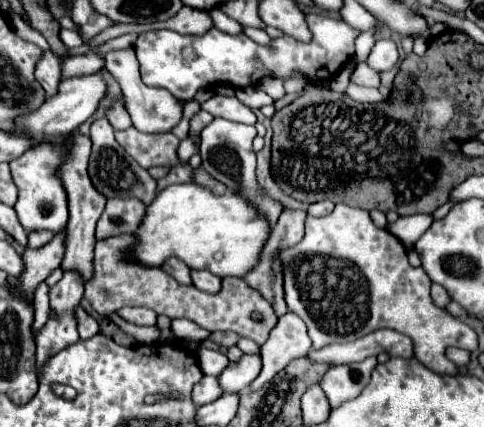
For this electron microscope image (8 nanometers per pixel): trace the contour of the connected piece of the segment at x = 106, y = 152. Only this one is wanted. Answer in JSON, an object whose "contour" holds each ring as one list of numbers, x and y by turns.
{"contour":[[101,118,91,124,91,140,93,140,93,152,89,160,89,176,91,182,95,184,95,190,101,192,105,198,135,196,145,206,151,204,151,200,155,200,157,196,157,180,139,164,135,164,135,160,127,156,127,152,123,152,123,148,117,144,113,136,113,126,109,124,109,120]]}

